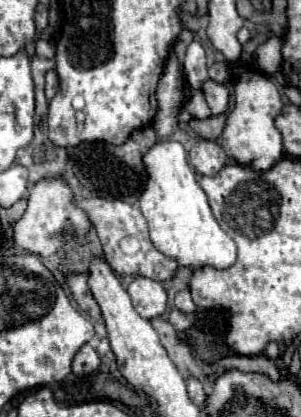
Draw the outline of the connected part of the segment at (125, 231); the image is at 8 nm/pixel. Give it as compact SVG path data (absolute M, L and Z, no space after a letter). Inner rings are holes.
M81 195L75 197L75 205L89 215L93 227L99 233L105 259L117 275L143 275L155 281L167 281L175 275L177 263L155 249L155 245L149 239L145 217L137 205L129 205L125 201L109 201L103 197L87 199Z

